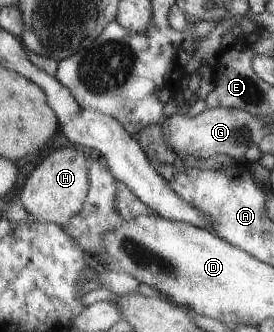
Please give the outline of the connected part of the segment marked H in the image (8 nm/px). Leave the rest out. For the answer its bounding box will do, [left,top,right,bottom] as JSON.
[19,146,92,227]

